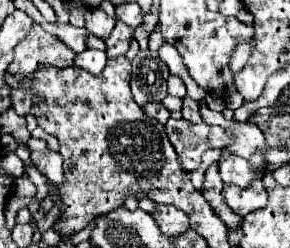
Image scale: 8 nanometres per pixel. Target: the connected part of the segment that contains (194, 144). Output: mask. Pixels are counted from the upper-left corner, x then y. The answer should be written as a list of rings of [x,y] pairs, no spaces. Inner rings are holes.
[[[169,119],[165,125],[165,131],[185,171],[193,171],[195,167],[199,167],[201,155],[207,149],[223,149],[225,145],[231,143],[231,137],[221,127],[207,125],[207,123],[191,125],[185,119],[179,119],[179,121]]]

